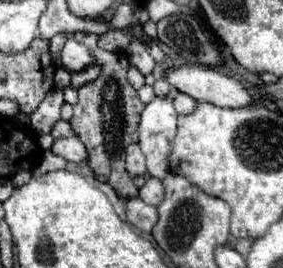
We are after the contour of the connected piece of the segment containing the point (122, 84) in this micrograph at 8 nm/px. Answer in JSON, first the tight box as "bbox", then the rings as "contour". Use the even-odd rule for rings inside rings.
{"bbox":[70,33,144,199],"contour":[[[74,33],[74,39],[78,39],[80,43],[92,49],[92,53],[96,55],[96,65],[102,67],[102,73],[94,83],[78,91],[80,101],[74,107],[74,117],[70,119],[70,127],[80,137],[80,141],[84,143],[88,151],[88,165],[94,171],[96,181],[112,185],[112,189],[116,191],[120,199],[136,199],[138,189],[134,187],[132,179],[124,171],[124,149],[130,143],[138,141],[138,121],[140,121],[144,103],[140,103],[136,91],[126,81],[128,59],[122,53],[110,53],[110,51],[98,49],[96,47],[98,35]]]}

